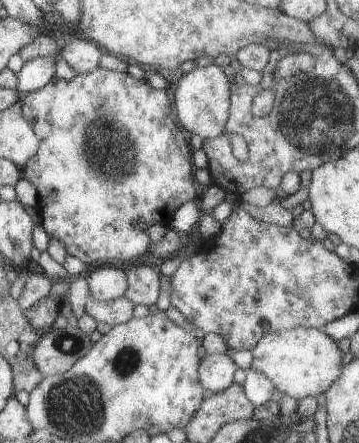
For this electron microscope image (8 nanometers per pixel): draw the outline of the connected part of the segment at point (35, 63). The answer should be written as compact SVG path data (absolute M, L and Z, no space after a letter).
M56 55L36 57L24 62L22 68L16 73L16 92L29 93L40 89L52 79L55 73Z

